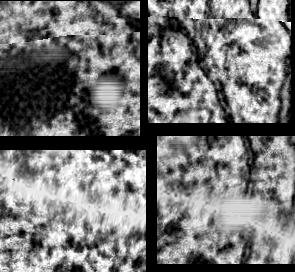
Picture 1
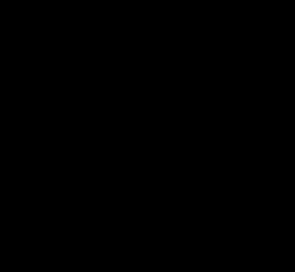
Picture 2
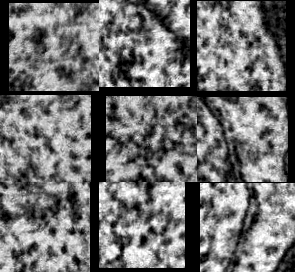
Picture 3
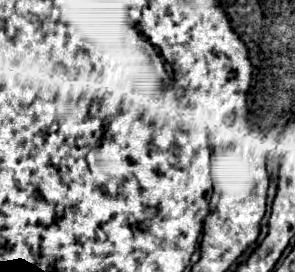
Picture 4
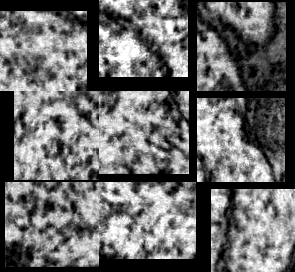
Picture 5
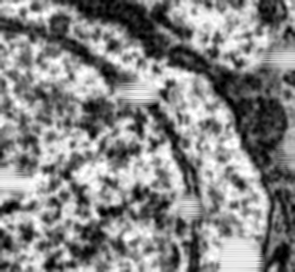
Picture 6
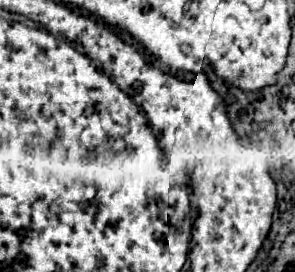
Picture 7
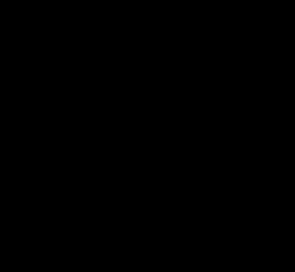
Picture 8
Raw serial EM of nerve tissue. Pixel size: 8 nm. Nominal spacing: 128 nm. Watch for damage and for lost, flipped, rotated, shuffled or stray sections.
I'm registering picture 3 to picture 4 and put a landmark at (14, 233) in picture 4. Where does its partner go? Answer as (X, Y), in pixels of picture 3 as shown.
(33, 234)

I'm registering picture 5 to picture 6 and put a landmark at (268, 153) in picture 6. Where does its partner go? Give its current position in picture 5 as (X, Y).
(270, 147)

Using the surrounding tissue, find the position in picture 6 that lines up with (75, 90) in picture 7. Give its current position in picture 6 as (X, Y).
(72, 97)

